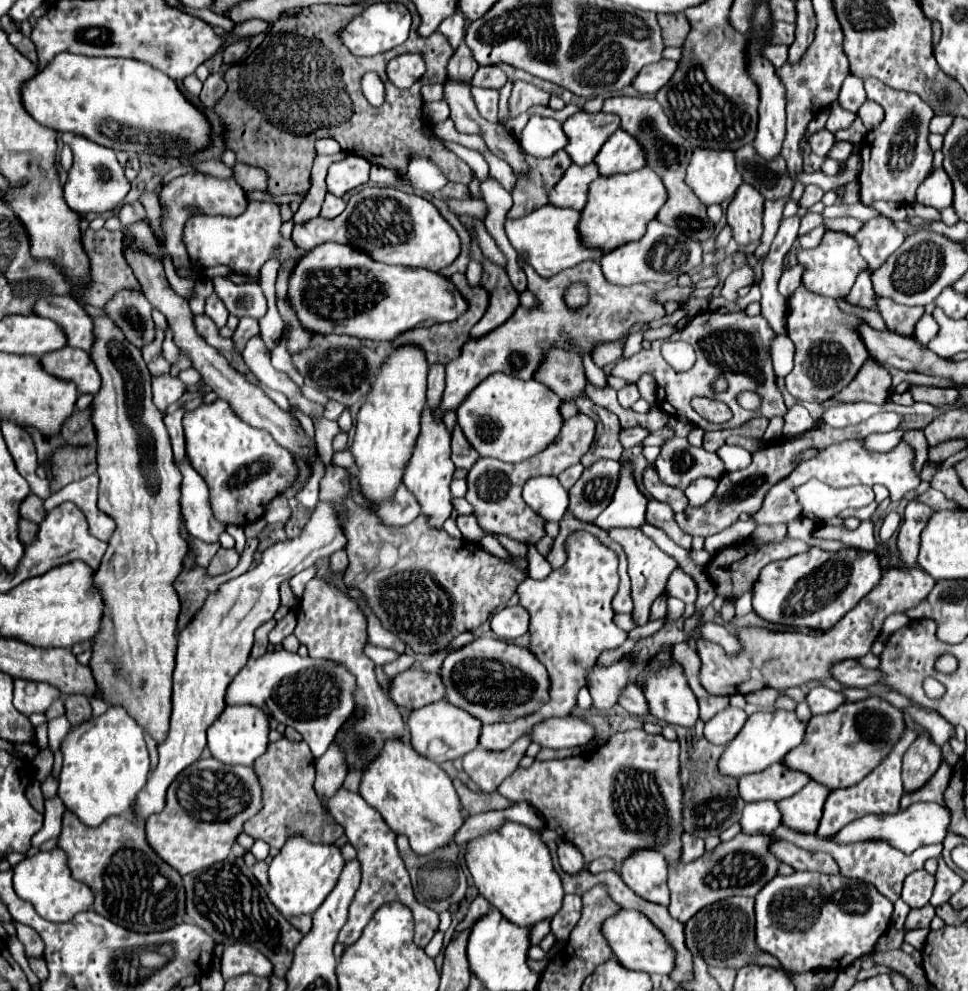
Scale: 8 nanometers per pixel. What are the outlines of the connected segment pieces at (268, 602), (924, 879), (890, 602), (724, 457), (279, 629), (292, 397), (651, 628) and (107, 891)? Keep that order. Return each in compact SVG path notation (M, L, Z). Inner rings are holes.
M317 503L315 513L301 535L269 547L257 567L239 575L237 579L223 583L205 599L191 623L179 631L177 665L173 673L171 727L167 739L159 745L159 765L149 775L145 787L139 791L133 803L137 823L145 823L151 813L163 811L165 791L171 781L201 757L207 745L205 731L225 709L227 687L249 659L255 629L269 621L279 607L279 585L299 571L311 567L317 559L329 557L343 549L345 543L347 539L339 531L339 519L331 515L331 507L327 507L327 503Z
M925 869L913 871L911 875L907 875L907 879L903 883L901 899L913 909L923 907L929 903L933 887L935 887L935 875L929 875Z
M917 499L909 501L905 509L905 519L899 529L899 551L907 565L907 571L887 569L881 583L867 595L855 609L851 609L837 625L821 633L810 629L788 629L769 631L761 627L741 627L741 651L737 655L727 655L721 645L699 639L701 655L701 685L713 695L733 695L733 693L753 693L765 687L785 691L791 687L805 687L811 681L829 679L831 667L843 659L859 659L871 651L871 645L883 629L885 617L891 613L903 613L919 605L933 589L933 577L921 569L911 567L917 561L919 537L925 529L933 509Z
M723 445L717 449L719 459L725 465L725 471L739 471L751 463L751 453L739 445Z
M291 609L291 611L281 619L281 621L277 621L275 629L269 633L269 643L279 645L287 635L291 635L291 633L293 633L295 623L297 623L297 613Z
M261 335L257 337L251 337L247 341L247 347L243 351L243 359L245 359L245 365L259 377L261 383L265 383L267 387L275 389L275 391L281 391L287 395L289 403L297 405L303 413L307 415L323 415L323 407L305 399L301 393L299 393L299 387L281 371L277 371L273 365L271 365L271 355L261 339Z
M667 614L655 621L649 621L646 625L644 626L637 626L633 630L631 630L628 633L629 638L633 639L641 639L641 638L646 638L651 635L653 635L655 632L657 632L659 629L661 629L666 621Z
M65 809L59 847L69 857L71 875L93 891L93 909L99 915L137 933L167 931L185 921L185 889L179 871L159 859L147 843L145 827L135 825L127 813L105 819L99 827L87 827Z

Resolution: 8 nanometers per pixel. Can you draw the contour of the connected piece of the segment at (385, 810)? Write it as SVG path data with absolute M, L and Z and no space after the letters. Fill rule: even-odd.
M387 739L387 743L383 743L383 751L363 767L359 793L371 807L375 807L381 813L385 823L395 833L409 837L409 845L417 855L427 855L435 851L435 847L441 847L443 843L451 843L453 833L465 821L461 815L461 801L453 787L451 777L437 763L431 763L429 759L421 757L405 739Z

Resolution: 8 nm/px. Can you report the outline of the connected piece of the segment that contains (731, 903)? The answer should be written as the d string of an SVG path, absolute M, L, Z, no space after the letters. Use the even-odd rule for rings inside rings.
M729 897L701 909L685 925L685 945L693 955L701 955L711 967L745 967L745 965L767 965L783 969L783 965L767 951L761 951L755 943L755 913L751 897Z

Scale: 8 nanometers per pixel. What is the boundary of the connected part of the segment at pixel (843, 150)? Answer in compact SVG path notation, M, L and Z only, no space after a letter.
M843 141L843 143L835 143L835 145L833 145L833 149L829 151L829 157L845 161L845 159L849 159L849 157L851 157L851 153L853 153L853 143Z

